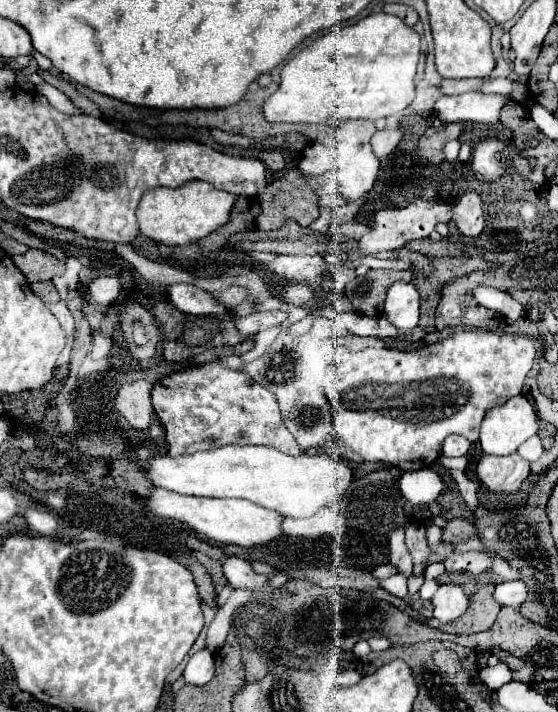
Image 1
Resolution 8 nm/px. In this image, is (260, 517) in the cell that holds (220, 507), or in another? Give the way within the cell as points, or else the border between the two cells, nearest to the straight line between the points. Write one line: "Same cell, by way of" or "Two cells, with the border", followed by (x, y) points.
Same cell, by way of (240, 515)

